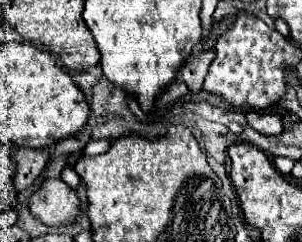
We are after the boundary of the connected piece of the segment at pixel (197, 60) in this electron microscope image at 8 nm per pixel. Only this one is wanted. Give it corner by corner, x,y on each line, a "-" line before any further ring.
209,50
209,52
199,52
199,54
193,54
191,60
181,68
179,80
183,80
183,82
187,84
189,92
195,94
195,92
201,90
211,60
213,60
213,50

